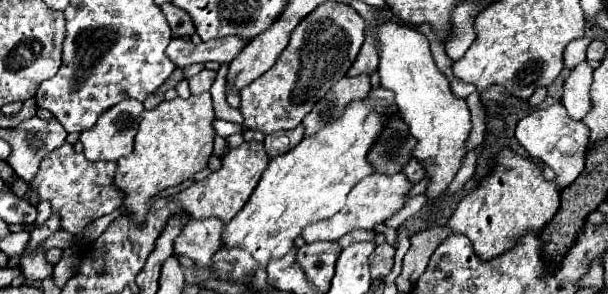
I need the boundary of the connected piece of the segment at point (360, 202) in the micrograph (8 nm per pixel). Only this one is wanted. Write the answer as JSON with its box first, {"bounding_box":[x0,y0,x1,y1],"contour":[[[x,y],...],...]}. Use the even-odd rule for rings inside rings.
{"bounding_box":[302,173,412,243],"contour":[[[374,173],[368,175],[364,181],[360,181],[350,193],[348,193],[348,203],[344,205],[344,209],[340,209],[334,217],[324,219],[320,223],[312,223],[302,231],[302,237],[306,243],[314,243],[314,241],[336,241],[342,235],[346,235],[348,231],[354,229],[374,229],[376,223],[384,223],[390,215],[394,215],[398,209],[404,207],[404,203],[408,201],[406,193],[410,191],[412,183],[404,177],[404,173],[396,173],[396,175],[384,175],[384,173]]]}

